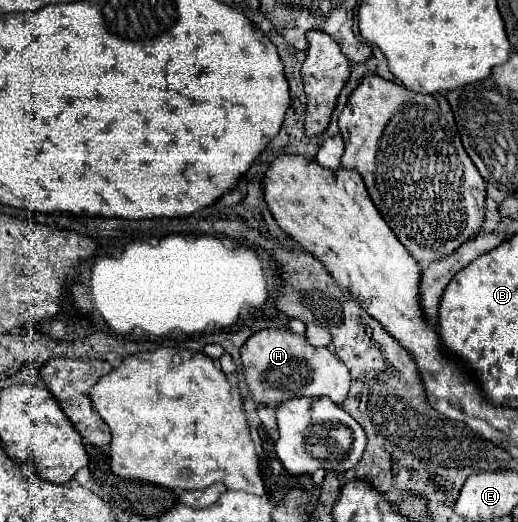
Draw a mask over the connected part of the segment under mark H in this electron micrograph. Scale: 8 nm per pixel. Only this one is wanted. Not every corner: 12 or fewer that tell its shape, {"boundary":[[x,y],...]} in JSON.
{"boundary":[[254,333],[240,347],[252,399],[330,397],[350,389],[346,365],[304,335]]}

